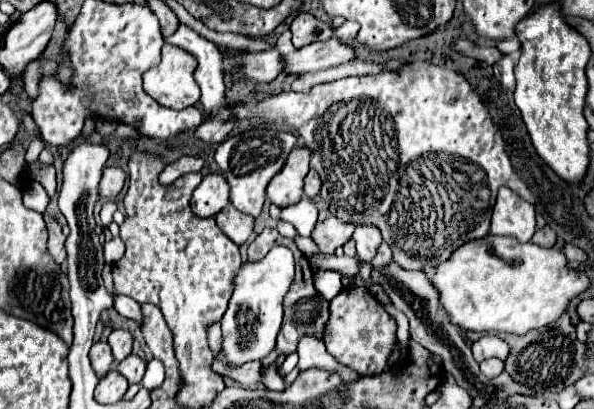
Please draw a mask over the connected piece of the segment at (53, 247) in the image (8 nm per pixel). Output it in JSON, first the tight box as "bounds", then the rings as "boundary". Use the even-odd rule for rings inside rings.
{"bounds":[44,216,66,264],"boundary":[[[52,216],[44,218],[48,224],[48,252],[54,256],[54,260],[58,264],[62,264],[66,260],[66,250],[64,250],[64,240],[66,236],[62,234],[62,228],[58,222],[54,222]]]}

